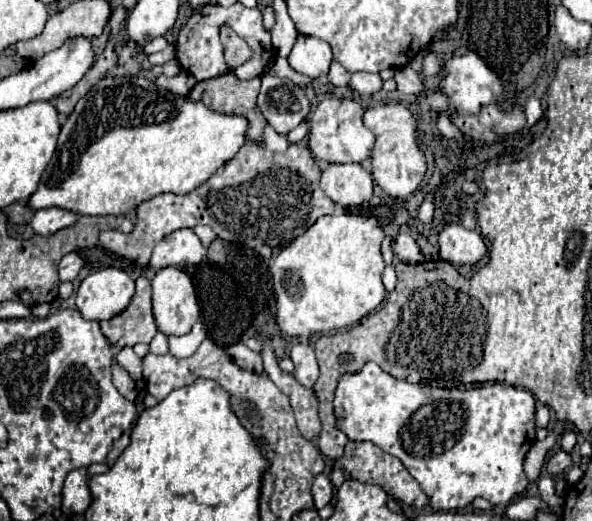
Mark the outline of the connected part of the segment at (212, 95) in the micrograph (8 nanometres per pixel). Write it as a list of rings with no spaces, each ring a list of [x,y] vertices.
[[[234,73],[202,81],[200,85],[202,97],[200,101],[218,111],[218,113],[236,113],[244,115],[250,121],[250,131],[248,139],[252,141],[262,141],[262,131],[266,125],[264,115],[260,115],[260,109],[256,105],[258,99],[258,89],[260,89],[260,79],[250,79],[250,81],[240,81],[234,77]]]

